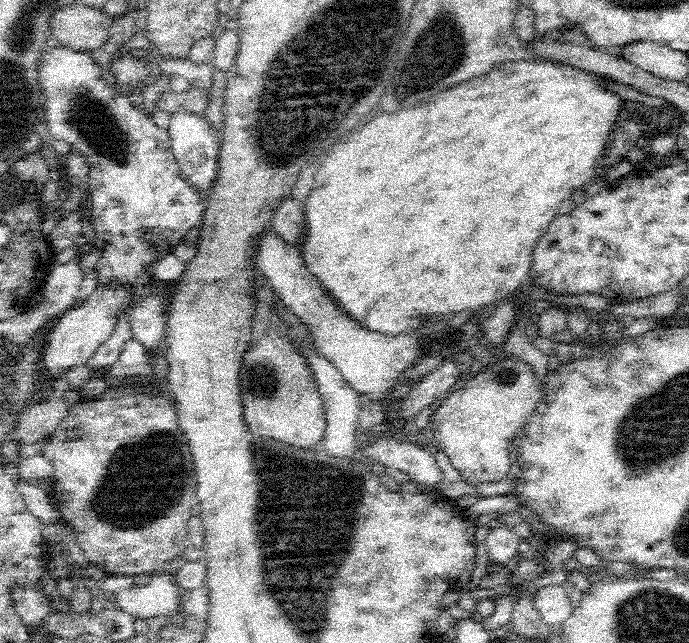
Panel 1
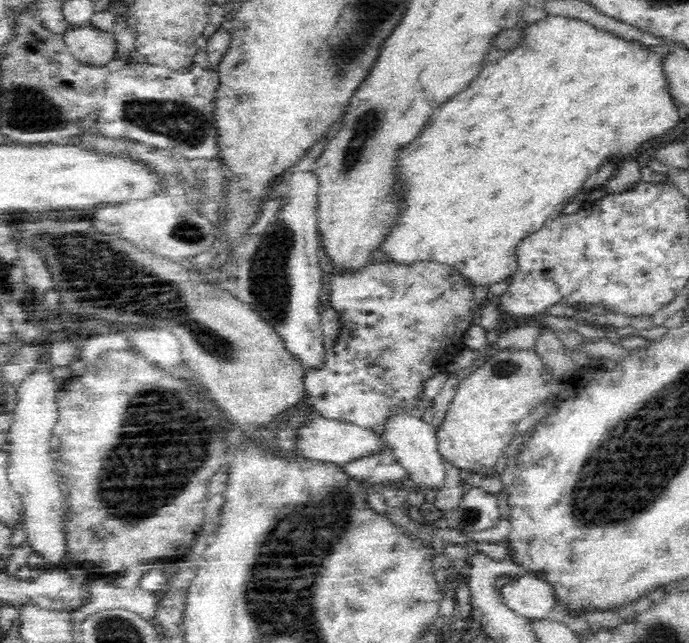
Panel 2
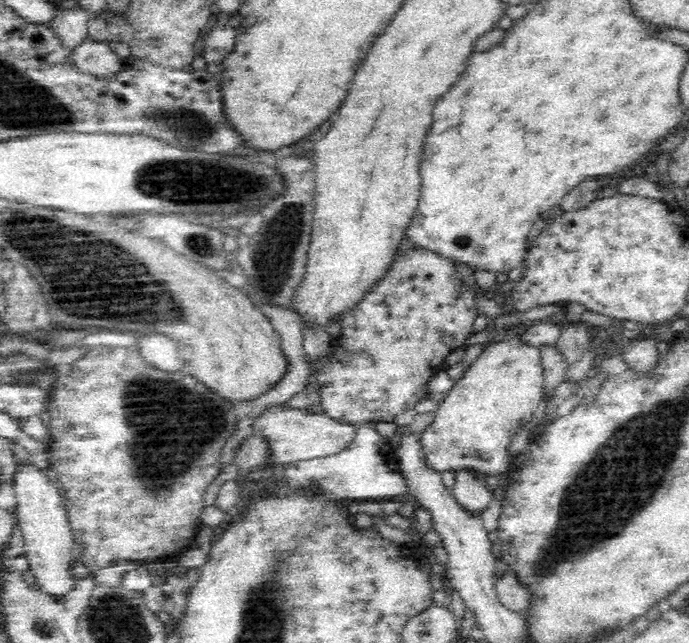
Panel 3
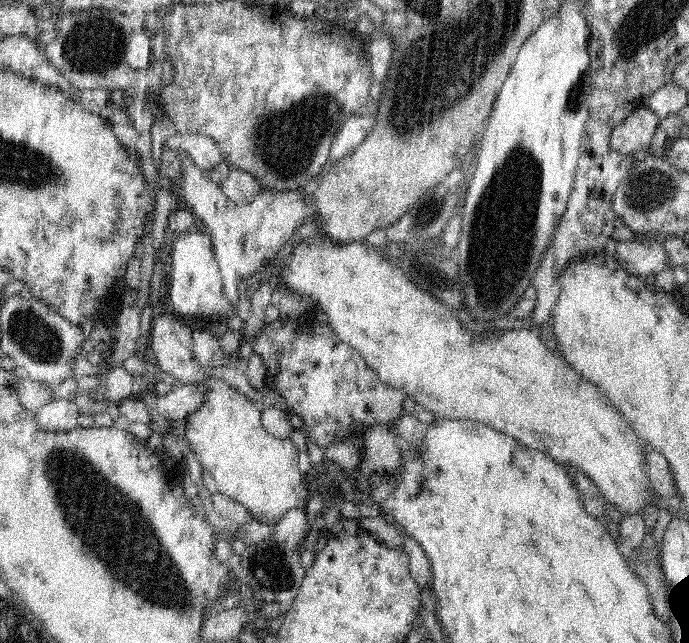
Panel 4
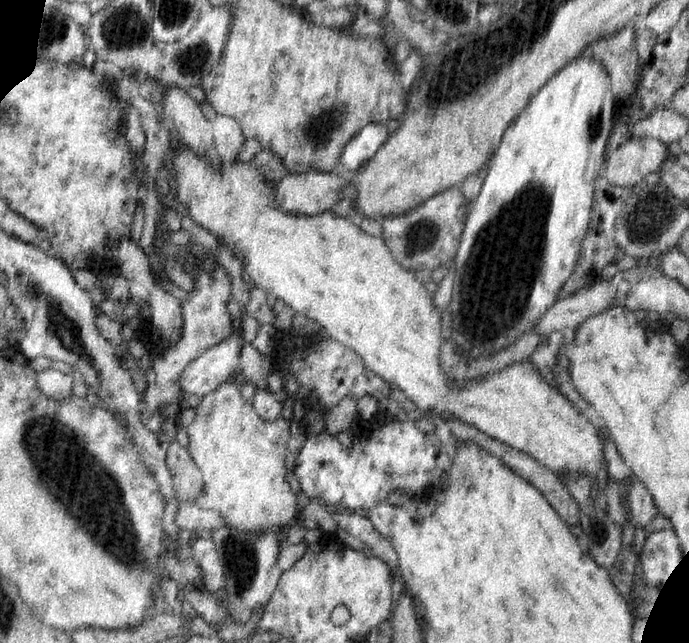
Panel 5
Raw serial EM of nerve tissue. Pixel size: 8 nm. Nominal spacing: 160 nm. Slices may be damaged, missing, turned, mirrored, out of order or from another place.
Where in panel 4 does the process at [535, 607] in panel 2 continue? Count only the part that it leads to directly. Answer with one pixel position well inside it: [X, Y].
[62, 415]

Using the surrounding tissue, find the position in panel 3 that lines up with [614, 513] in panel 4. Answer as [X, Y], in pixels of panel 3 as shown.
[481, 21]

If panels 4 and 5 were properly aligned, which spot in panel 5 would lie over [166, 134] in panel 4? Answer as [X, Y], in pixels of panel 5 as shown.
[184, 118]

